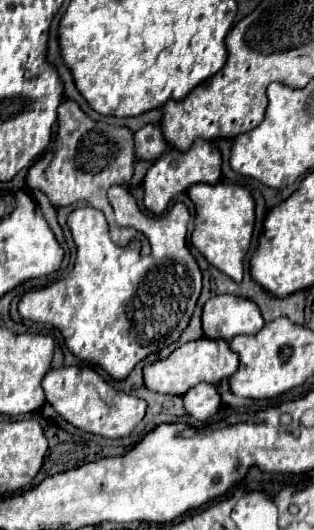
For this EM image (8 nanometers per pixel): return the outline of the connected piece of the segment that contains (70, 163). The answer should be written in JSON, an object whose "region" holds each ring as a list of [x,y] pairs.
{"region":[[[66,99],[58,107],[58,133],[52,141],[50,149],[36,161],[26,175],[28,189],[38,189],[48,195],[50,203],[54,207],[72,205],[76,201],[86,201],[88,205],[102,209],[108,223],[114,241],[126,243],[126,229],[122,231],[116,225],[114,211],[108,203],[108,189],[112,185],[128,183],[134,175],[136,165],[136,149],[134,149],[134,133],[128,127],[108,125],[102,121],[90,119],[76,101]]]}

